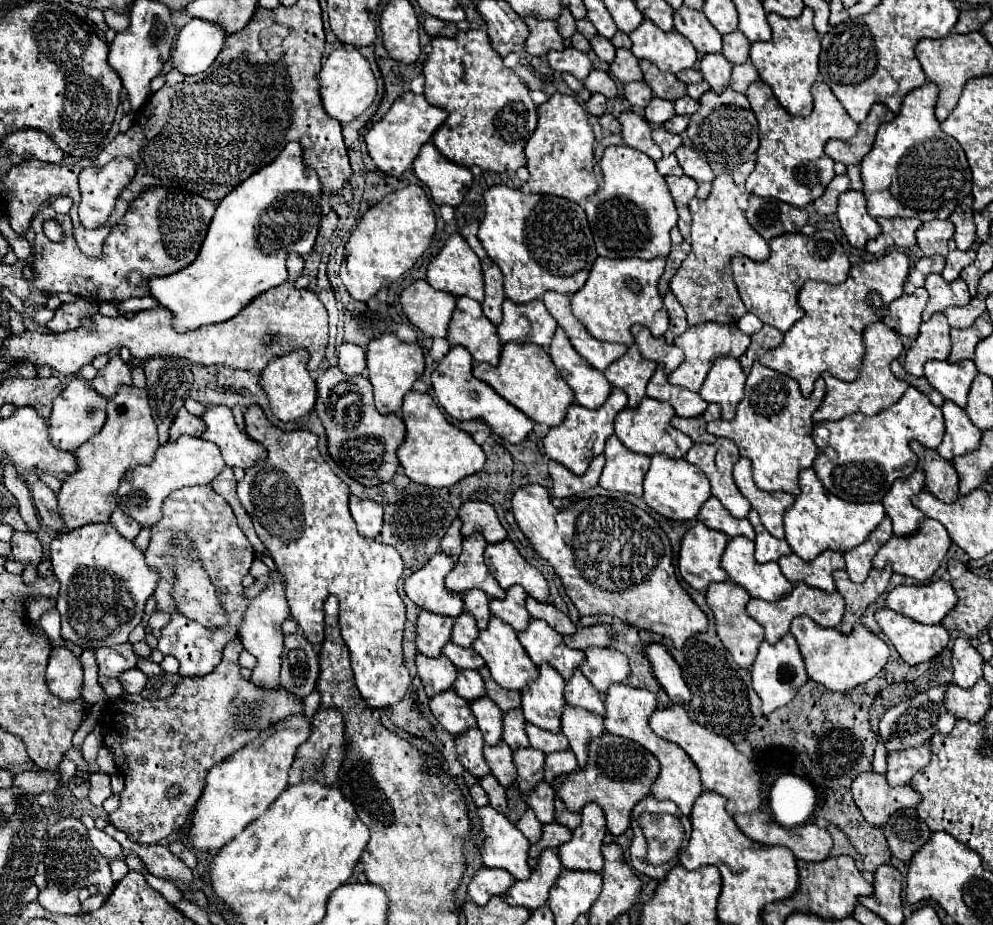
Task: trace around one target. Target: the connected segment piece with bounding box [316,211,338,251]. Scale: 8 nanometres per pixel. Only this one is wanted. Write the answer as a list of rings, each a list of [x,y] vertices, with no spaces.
[[[330,211],[328,215],[322,217],[322,221],[320,221],[320,233],[318,233],[318,237],[316,237],[316,251],[320,251],[322,245],[332,237],[332,233],[334,233],[334,229],[336,229],[336,223],[338,223],[336,211]]]

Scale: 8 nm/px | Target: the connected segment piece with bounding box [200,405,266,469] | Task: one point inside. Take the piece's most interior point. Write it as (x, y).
(238, 450)

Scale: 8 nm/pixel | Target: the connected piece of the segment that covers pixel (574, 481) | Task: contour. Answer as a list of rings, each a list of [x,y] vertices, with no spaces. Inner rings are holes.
[[[602,455],[592,459],[592,463],[584,475],[574,475],[564,465],[560,465],[556,461],[548,461],[548,473],[554,481],[552,493],[562,499],[562,497],[572,497],[576,493],[582,493],[590,487],[596,487],[602,469],[604,469],[604,457]]]

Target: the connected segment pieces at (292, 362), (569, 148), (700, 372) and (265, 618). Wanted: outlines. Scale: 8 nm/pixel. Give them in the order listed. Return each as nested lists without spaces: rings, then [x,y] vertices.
[[[294,351],[284,357],[272,359],[260,375],[260,383],[270,399],[270,409],[280,421],[296,421],[306,417],[316,405],[316,379],[306,369],[306,351]]]
[[[554,93],[546,103],[538,107],[536,133],[528,139],[524,147],[528,157],[526,167],[530,171],[528,179],[530,191],[566,197],[576,203],[590,197],[598,189],[596,177],[592,173],[594,169],[592,145],[594,145],[594,133],[582,105],[570,95]]]
[[[702,323],[698,327],[688,327],[682,335],[676,337],[674,341],[678,347],[684,349],[684,355],[686,355],[686,361],[674,369],[670,373],[670,383],[674,385],[680,385],[680,387],[686,387],[690,391],[700,391],[702,383],[704,383],[704,377],[706,373],[710,371],[712,367],[712,361],[718,359],[718,357],[740,357],[748,345],[750,345],[750,337],[744,335],[736,325],[722,325],[722,323]]]
[[[276,573],[272,577],[272,583],[268,585],[268,589],[264,589],[258,597],[254,597],[250,601],[250,607],[244,613],[244,623],[240,625],[240,631],[238,631],[238,637],[240,637],[242,645],[244,645],[244,649],[258,659],[250,681],[254,685],[258,685],[260,689],[278,689],[280,687],[280,683],[278,683],[280,657],[282,657],[282,649],[284,649],[282,623],[288,617],[290,617],[290,607],[286,605],[286,597],[284,597],[284,581]]]

